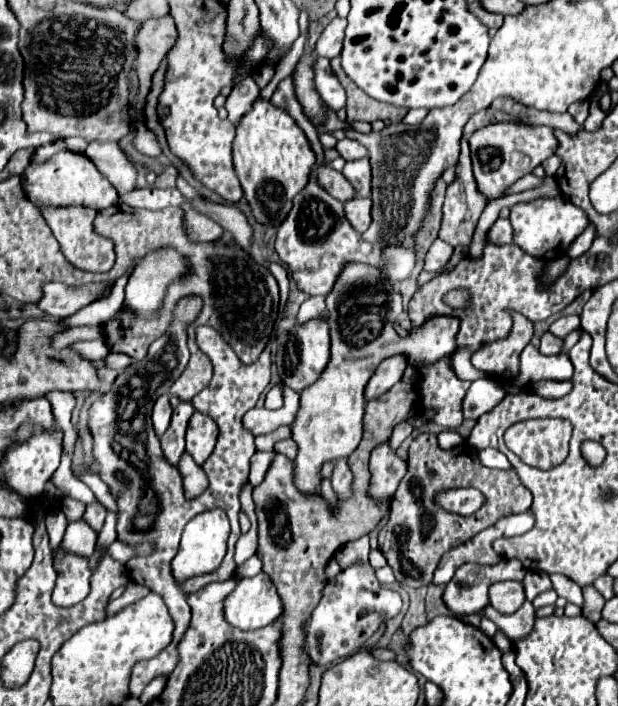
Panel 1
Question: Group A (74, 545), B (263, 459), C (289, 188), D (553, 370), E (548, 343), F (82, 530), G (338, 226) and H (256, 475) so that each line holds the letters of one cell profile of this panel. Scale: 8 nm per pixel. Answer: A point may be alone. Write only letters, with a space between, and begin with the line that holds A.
A F
B H
C
D
E
G

